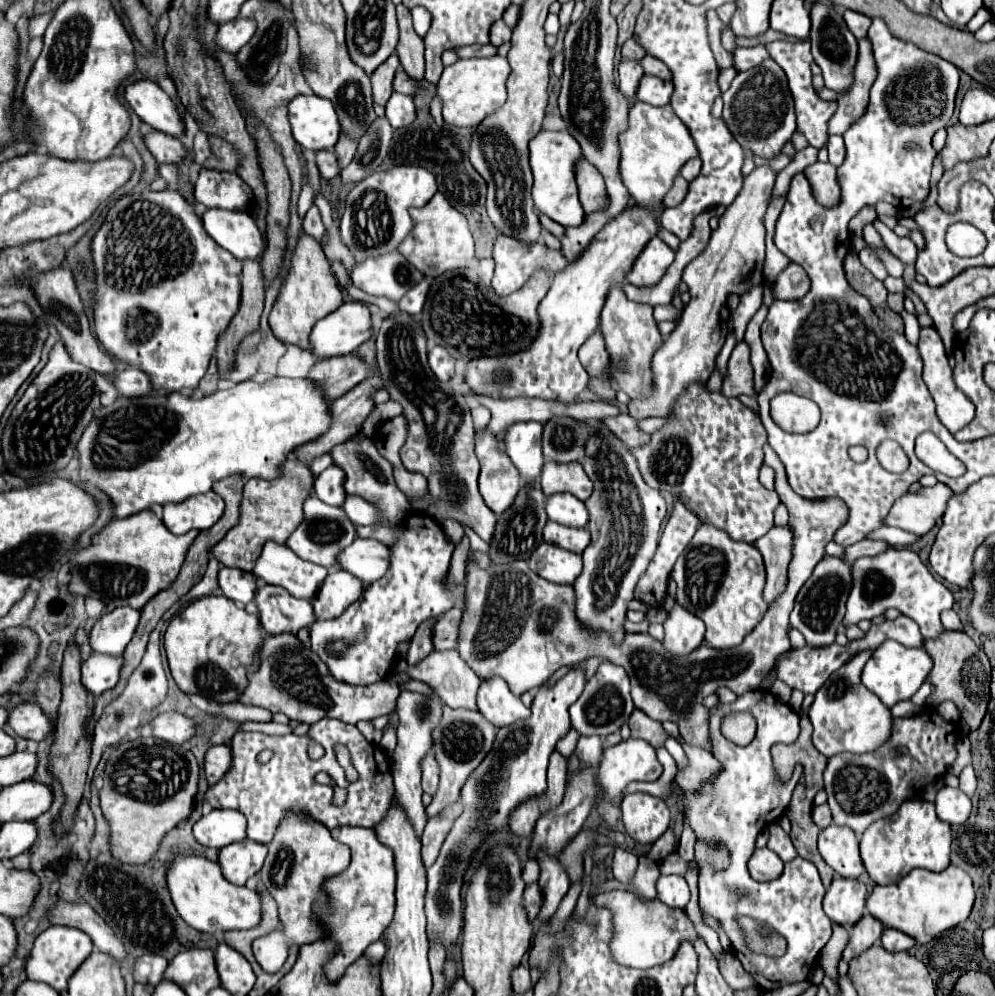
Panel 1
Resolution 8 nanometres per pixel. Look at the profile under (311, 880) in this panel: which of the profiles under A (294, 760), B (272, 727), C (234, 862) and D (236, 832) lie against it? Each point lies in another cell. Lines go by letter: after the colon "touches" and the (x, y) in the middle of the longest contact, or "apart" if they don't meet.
A: touches (299, 813)
B: apart
C: touches (265, 858)
D: apart

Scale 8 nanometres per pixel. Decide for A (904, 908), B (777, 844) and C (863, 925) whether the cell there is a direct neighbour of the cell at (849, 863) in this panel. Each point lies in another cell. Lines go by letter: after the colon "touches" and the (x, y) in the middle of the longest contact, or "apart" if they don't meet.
A: apart
B: apart
C: apart

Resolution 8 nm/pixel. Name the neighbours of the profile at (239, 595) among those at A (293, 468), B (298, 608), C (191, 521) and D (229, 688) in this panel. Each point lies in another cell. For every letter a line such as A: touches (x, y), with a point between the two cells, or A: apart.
A: touches (236, 568)
B: touches (254, 591)
C: apart
D: touches (232, 600)

